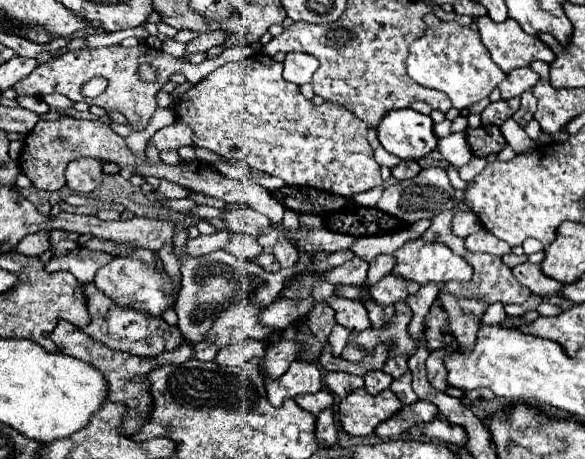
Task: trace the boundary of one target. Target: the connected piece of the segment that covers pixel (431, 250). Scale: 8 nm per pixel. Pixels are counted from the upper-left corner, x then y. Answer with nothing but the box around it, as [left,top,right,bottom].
[394,239,472,285]

